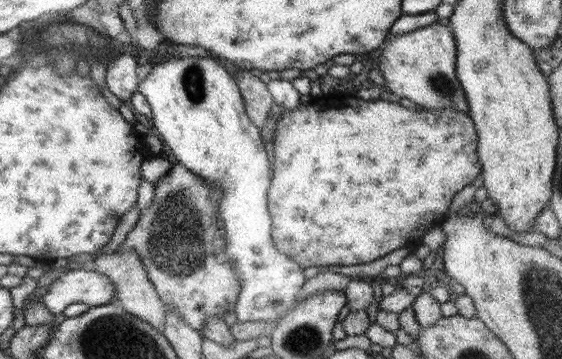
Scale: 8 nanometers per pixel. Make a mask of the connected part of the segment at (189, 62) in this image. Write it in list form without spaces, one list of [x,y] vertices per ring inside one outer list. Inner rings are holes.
[[[184,56],[177,59],[161,58],[158,63],[152,64],[151,71],[144,79],[140,80],[137,85],[138,93],[141,93],[150,108],[151,115],[148,121],[152,123],[155,129],[155,135],[158,136],[164,147],[170,149],[170,153],[174,156],[176,162],[183,166],[192,176],[199,178],[208,188],[217,190],[219,192],[220,200],[217,201],[217,215],[223,224],[224,235],[226,235],[226,257],[232,261],[234,267],[234,274],[237,276],[239,282],[239,293],[236,298],[236,305],[234,306],[234,315],[239,322],[248,321],[272,321],[274,324],[289,308],[294,304],[294,299],[297,298],[297,292],[304,286],[305,277],[303,277],[303,269],[292,262],[288,256],[280,253],[270,238],[271,222],[267,207],[267,192],[269,189],[269,182],[271,179],[271,164],[268,162],[268,153],[264,151],[264,147],[259,134],[259,129],[252,125],[250,118],[246,115],[242,95],[238,91],[238,85],[232,76],[227,73],[226,69],[213,59],[200,56]]]

